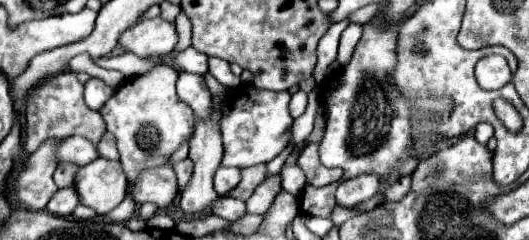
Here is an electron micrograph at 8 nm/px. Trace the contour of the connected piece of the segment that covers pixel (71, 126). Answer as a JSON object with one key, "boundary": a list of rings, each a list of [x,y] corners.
{"boundary":[[[66,70],[56,76],[50,76],[48,80],[42,80],[36,88],[26,98],[26,110],[24,110],[24,140],[22,140],[22,150],[26,154],[36,152],[36,148],[42,144],[42,140],[48,138],[66,138],[66,136],[82,136],[88,138],[94,146],[98,146],[102,134],[106,132],[106,124],[102,116],[94,110],[90,110],[84,104],[84,84],[78,82],[76,72]]]}

